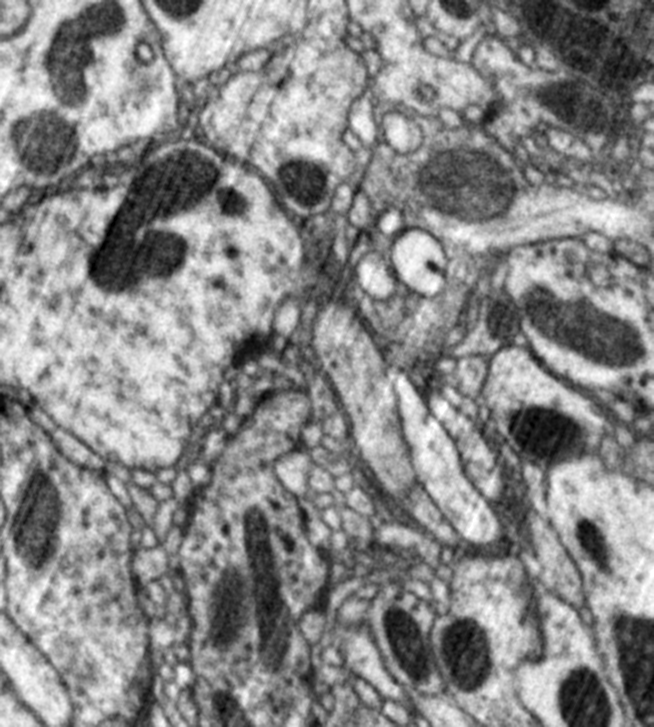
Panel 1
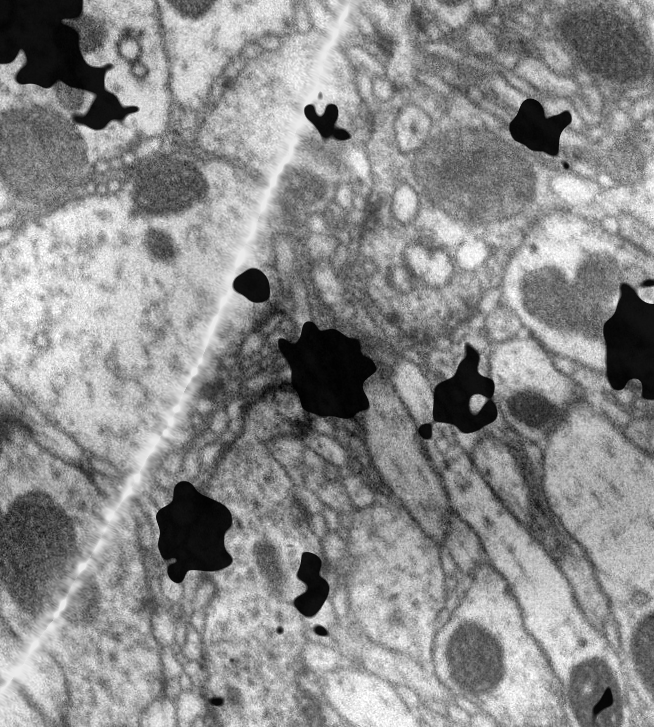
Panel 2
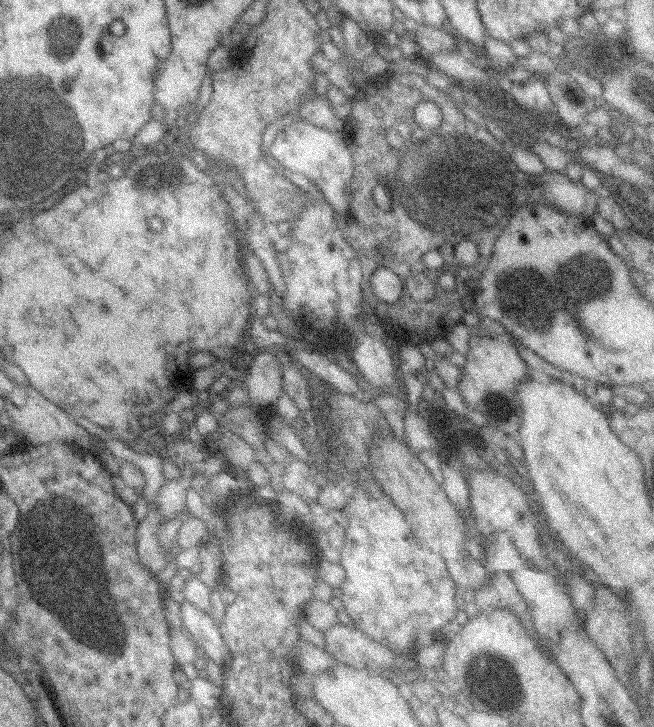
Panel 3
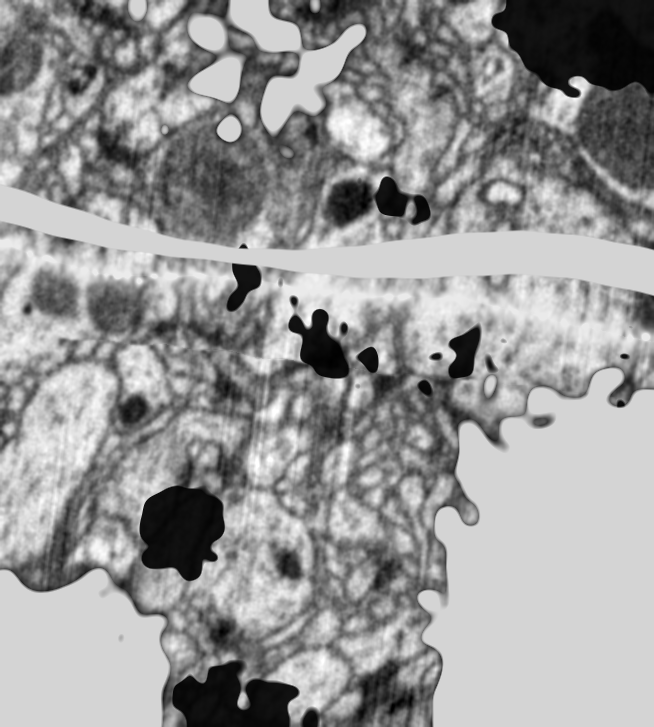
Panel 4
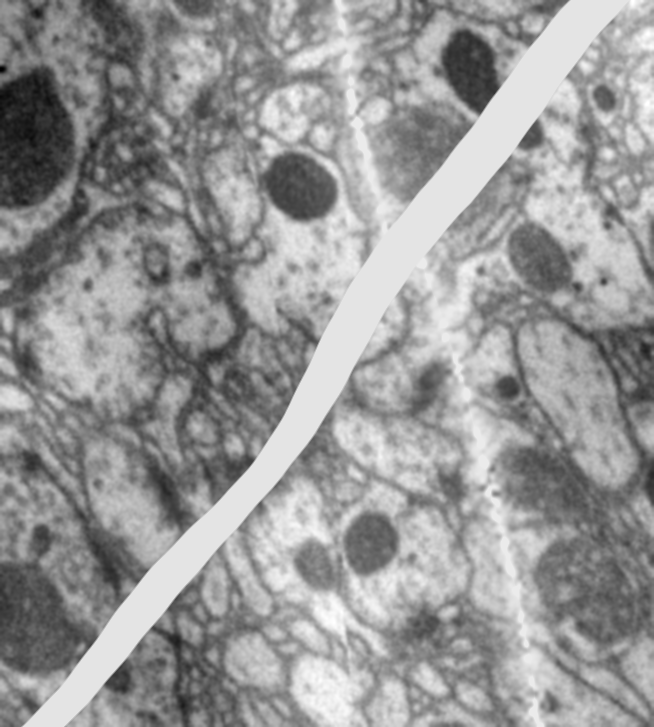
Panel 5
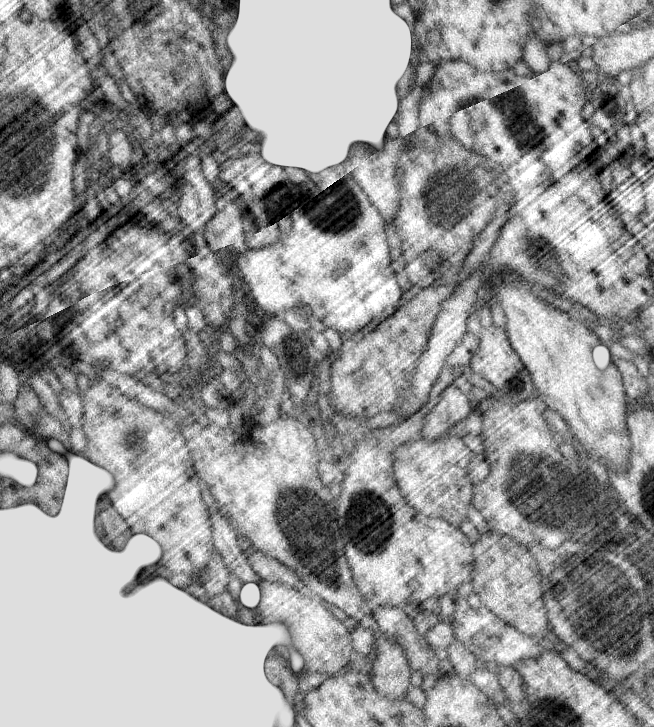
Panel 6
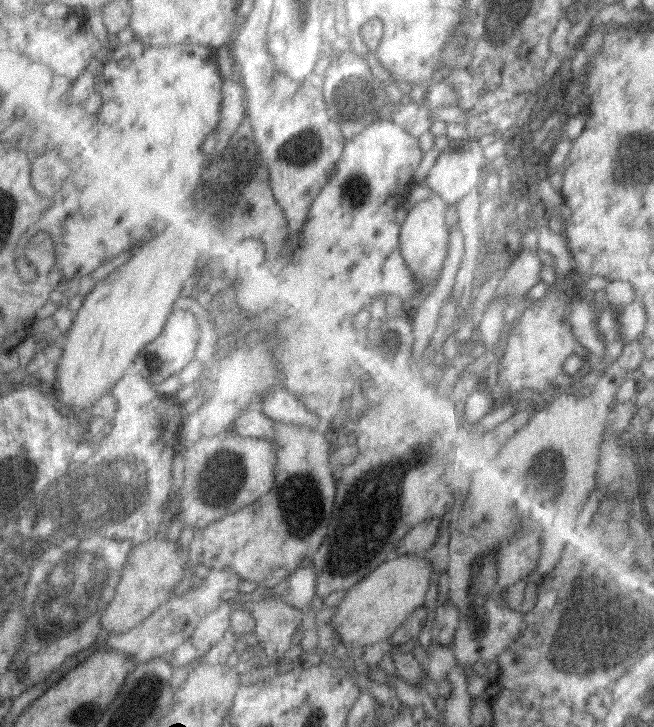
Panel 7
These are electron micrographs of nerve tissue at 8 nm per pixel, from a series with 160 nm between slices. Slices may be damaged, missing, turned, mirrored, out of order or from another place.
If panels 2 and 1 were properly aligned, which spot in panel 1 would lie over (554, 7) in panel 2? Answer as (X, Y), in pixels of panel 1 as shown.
(549, 16)

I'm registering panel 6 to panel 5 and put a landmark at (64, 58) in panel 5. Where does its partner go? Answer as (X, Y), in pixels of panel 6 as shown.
(58, 54)

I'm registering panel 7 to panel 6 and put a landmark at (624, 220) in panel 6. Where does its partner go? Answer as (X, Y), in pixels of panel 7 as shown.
(41, 207)

